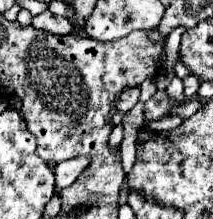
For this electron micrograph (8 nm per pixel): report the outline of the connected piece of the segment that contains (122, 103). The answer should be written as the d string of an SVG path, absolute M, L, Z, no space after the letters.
M130 87L130 89L124 89L116 101L116 111L118 113L126 113L130 111L136 103L138 103L138 95L140 95L140 89L138 87Z

